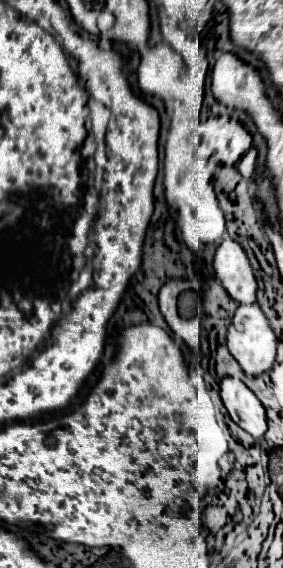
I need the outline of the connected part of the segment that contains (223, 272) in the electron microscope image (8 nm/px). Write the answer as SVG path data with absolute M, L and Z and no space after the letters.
M229 236L223 238L223 242L217 246L213 266L219 282L229 292L231 298L245 304L255 302L257 280L249 264L249 258L239 242L235 242Z

